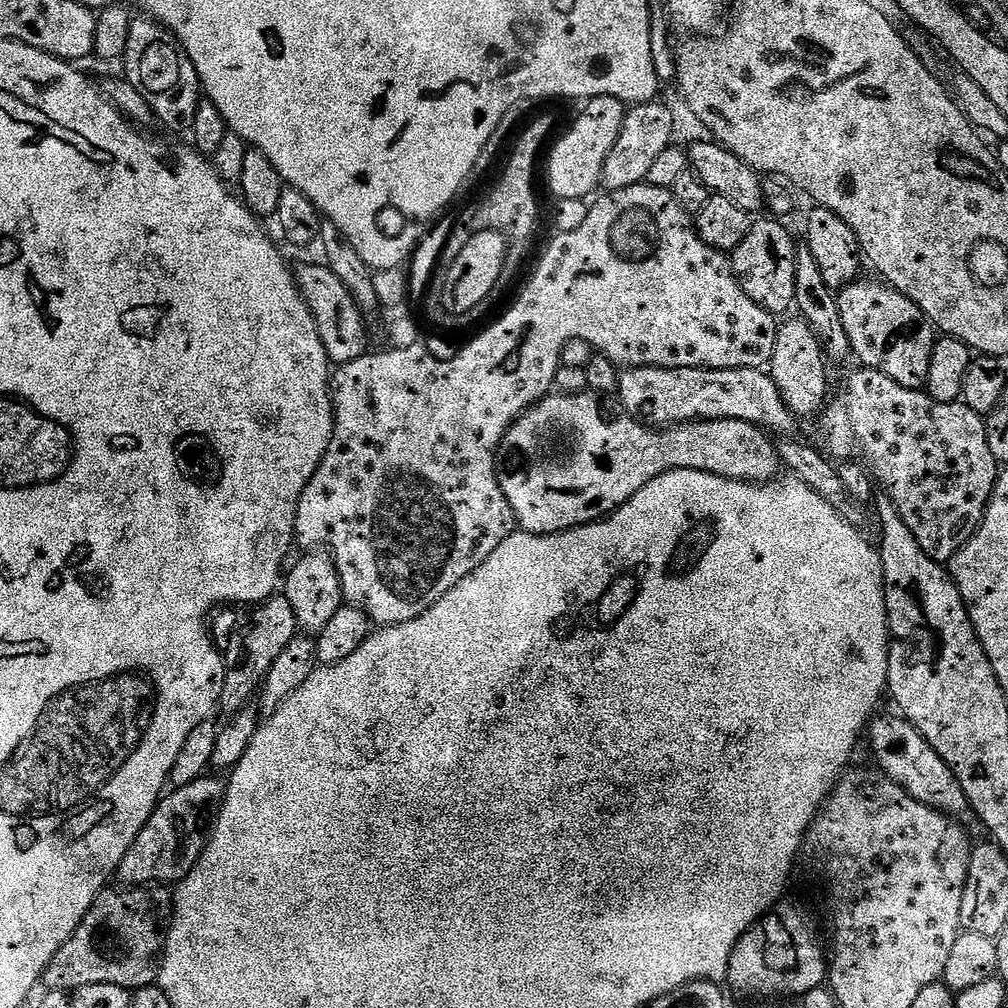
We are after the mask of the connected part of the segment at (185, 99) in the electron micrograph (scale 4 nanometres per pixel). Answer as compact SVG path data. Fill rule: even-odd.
M133 19L130 26L130 38L122 57L123 75L144 96L157 121L161 120L168 128L191 129L202 99L202 85L194 62L171 29L159 20L143 19Z

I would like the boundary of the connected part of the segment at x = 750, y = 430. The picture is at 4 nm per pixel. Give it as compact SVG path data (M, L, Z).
M549 394L545 396L539 404L533 404L532 407L527 408L525 412L508 427L508 432L504 436L504 441L500 444L500 451L498 453L498 475L500 477L500 484L512 484L512 488L518 488L518 486L520 486L520 488L526 488L526 490L524 490L526 496L528 496L528 494L548 494L548 506L558 506L558 512L580 512L581 525L590 524L594 520L612 515L617 508L623 506L634 494L638 494L638 490L642 490L642 486L646 486L646 482L658 478L664 472L669 472L671 468L698 470L699 472L709 472L715 476L721 476L727 480L747 480L749 482L767 482L775 480L779 473L776 471L781 471L782 461L774 440L772 444L771 438L773 439L773 437L769 435L765 429L754 424L747 424L745 420L693 420L687 424L671 425L667 431L664 431L657 430L655 427L645 424L643 420L630 416L623 410L617 411L618 414L615 416L610 409L604 408L604 404L600 400L603 399L596 394L581 394L578 396Z

